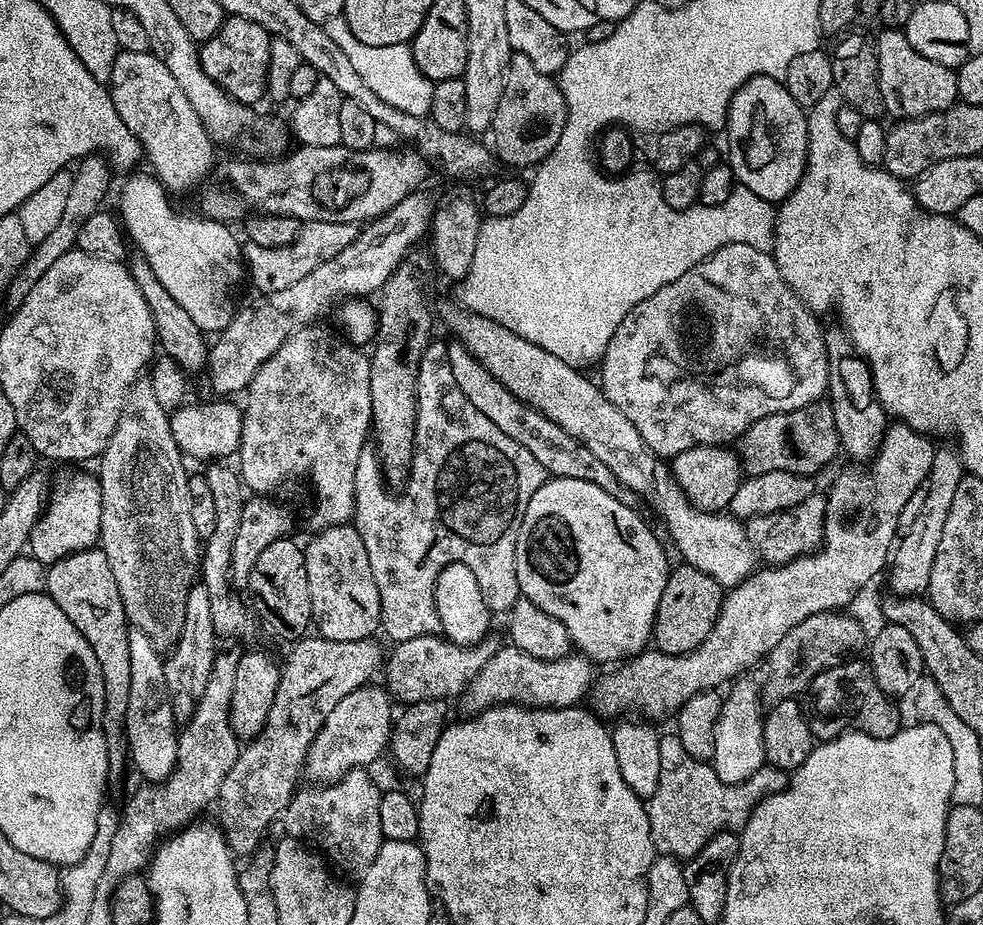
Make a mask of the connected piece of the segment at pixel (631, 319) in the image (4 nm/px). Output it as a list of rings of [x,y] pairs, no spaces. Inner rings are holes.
[[[727,244],[719,248],[714,255],[698,262],[698,266],[686,270],[682,278],[674,278],[674,282],[662,286],[662,290],[658,290],[653,296],[638,302],[638,306],[634,306],[634,310],[630,310],[630,314],[622,318],[622,326],[614,330],[614,338],[610,338],[599,361],[598,383],[606,398],[614,402],[614,406],[618,406],[618,410],[622,410],[622,414],[626,414],[630,422],[634,422],[638,434],[642,434],[642,442],[646,442],[648,449],[656,456],[671,458],[699,444],[728,446],[739,441],[741,434],[754,422],[758,422],[758,418],[813,404],[827,393],[827,352],[823,344],[822,325],[820,326],[815,319],[819,320],[812,309],[807,308],[794,294],[791,286],[784,281],[775,260],[769,253],[754,250],[754,246],[749,244]]]

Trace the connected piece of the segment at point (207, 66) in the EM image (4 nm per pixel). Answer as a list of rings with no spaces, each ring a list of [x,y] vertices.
[[[228,16],[219,32],[213,34],[209,40],[203,41],[199,45],[200,65],[202,70],[206,70],[206,74],[210,74],[210,78],[221,90],[233,96],[239,104],[247,104],[256,106],[261,99],[265,99],[268,87],[266,86],[266,74],[270,66],[270,46],[273,37],[269,35],[266,29],[256,22],[252,22],[249,18]]]

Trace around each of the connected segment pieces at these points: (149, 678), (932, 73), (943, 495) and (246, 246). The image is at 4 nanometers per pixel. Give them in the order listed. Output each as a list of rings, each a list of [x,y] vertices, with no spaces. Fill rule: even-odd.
[[[129,627],[130,638],[130,706],[126,706],[124,733],[128,739],[131,767],[137,768],[148,782],[167,780],[176,765],[178,718],[166,690],[165,657],[155,642],[142,630]]]
[[[884,30],[880,37],[875,37],[876,57],[878,58],[878,82],[884,99],[884,111],[896,118],[907,118],[909,116],[925,116],[931,112],[941,112],[949,108],[958,100],[958,82],[956,72],[951,68],[942,66],[938,62],[930,62],[930,58],[922,58],[914,46],[905,38],[903,31]]]
[[[953,445],[950,446],[936,448],[934,461],[931,463],[930,474],[925,485],[927,494],[921,513],[917,515],[917,520],[910,526],[909,533],[899,537],[893,549],[888,575],[890,574],[891,591],[895,595],[920,596],[927,591],[929,586],[935,555],[938,552],[939,543],[942,542],[943,527],[946,526],[947,515],[950,512],[951,503],[954,502],[958,483],[966,474],[959,449]]]
[[[305,221],[296,235],[295,242],[282,247],[261,246],[258,242],[245,239],[242,244],[242,255],[245,260],[245,269],[248,280],[261,295],[272,294],[294,282],[298,282],[310,274],[316,266],[339,254],[348,244],[355,240],[358,233],[357,225],[350,223]]]

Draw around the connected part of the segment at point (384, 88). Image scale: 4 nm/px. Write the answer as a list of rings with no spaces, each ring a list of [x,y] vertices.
[[[343,15],[324,21],[323,28],[335,42],[338,42],[339,49],[350,58],[351,65],[358,70],[358,75],[366,86],[370,86],[382,101],[405,111],[406,114],[428,116],[433,81],[428,80],[426,74],[422,74],[422,70],[418,70],[418,62],[414,62],[414,54],[408,44],[366,46],[366,42],[358,42],[358,38],[350,34],[350,26],[345,22]]]

